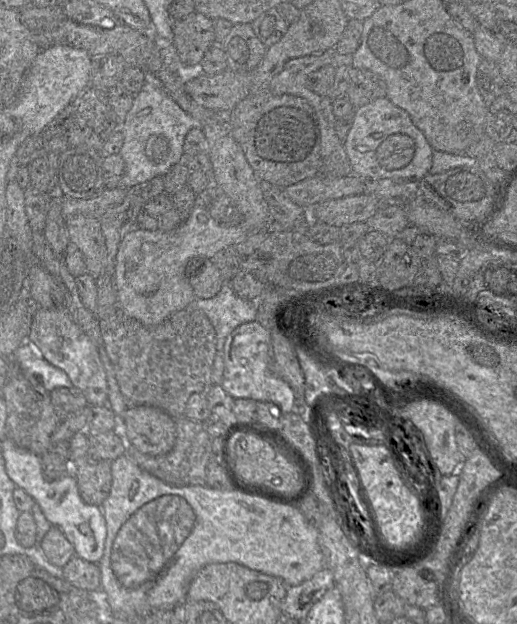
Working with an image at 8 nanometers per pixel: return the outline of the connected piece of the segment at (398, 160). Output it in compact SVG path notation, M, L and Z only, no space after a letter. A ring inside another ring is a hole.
M386 96L355 108L352 126L343 140L352 174L363 179L390 179L415 185L430 172L433 148L424 134L413 124L409 114L394 105Z

